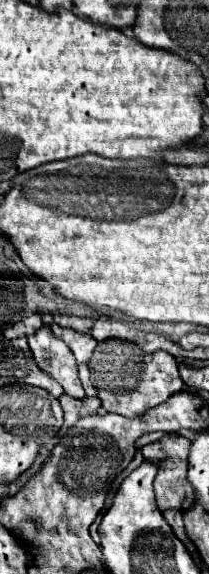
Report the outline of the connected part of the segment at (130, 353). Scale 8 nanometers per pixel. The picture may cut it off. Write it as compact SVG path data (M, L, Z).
M107 339L97 343L87 365L91 371L91 381L99 391L103 409L123 417L139 417L183 389L179 363L173 355L167 351L145 353L137 345L123 339Z

